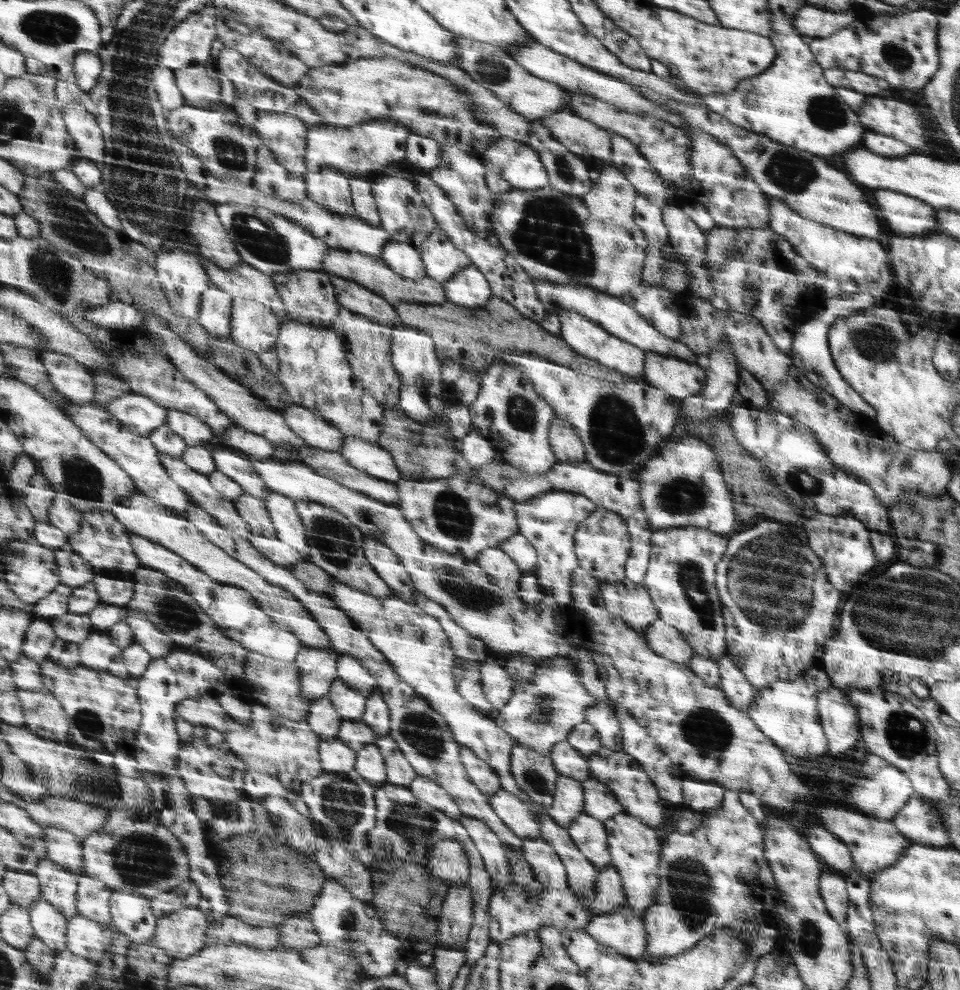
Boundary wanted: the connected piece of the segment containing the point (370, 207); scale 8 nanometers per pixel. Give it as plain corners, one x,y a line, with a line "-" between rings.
349,176
349,185
354,215
372,226
380,226
382,219
375,202
374,191
370,190
370,182
362,180
362,176

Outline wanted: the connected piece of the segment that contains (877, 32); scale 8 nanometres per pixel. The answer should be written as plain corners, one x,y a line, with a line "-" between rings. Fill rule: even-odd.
918,9
900,13
879,13
867,19
854,20
850,26
835,32
827,38
814,38
810,49
815,53
819,65
827,69
848,69
891,82
894,88
919,90
925,87
938,72
939,54
936,37
938,37
939,22
928,9

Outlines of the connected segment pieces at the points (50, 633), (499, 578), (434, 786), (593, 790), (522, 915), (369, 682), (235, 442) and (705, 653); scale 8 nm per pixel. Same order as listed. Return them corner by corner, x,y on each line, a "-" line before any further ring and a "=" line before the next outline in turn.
36,620
28,632
28,640
24,652
34,658
36,662
44,664
50,658
54,642
58,640
54,626
48,620
=
500,548
484,550
484,554
480,554
478,562
480,562
480,566
487,571
493,582
496,582
498,586
504,586
504,590
518,592
520,570
514,564
514,560
510,562
510,556
504,554
=
417,776
415,781
407,787
420,802
432,805
440,810
440,812
446,814
446,816
459,820
463,815
455,799
443,787
440,787
438,783
432,782
432,779
=
590,776
581,783
584,810
583,812
600,819
602,822
609,818
616,817
624,812
624,806
616,798
615,794
604,783
598,782
=
514,886
496,888
489,900
490,938
494,943
510,941
522,933
536,932
541,926
553,924
561,933
575,928
584,929
593,916
583,906
577,894
570,888
555,889
545,887
541,890
540,898
531,897
526,891
=
341,655
337,660
337,678
364,694
366,698
377,688
376,679
370,671
358,659
348,655
=
235,423
227,430
223,439
233,450
238,450
250,458
268,459
275,453
275,447
266,438
=
699,527
657,530
651,537
652,570
648,570
648,578
644,578
641,582
654,600
659,611
659,619
668,625
675,626
680,631
680,634
692,646
694,655
714,659
716,662
727,653
722,603
714,582
716,565
726,550
726,542
728,540
722,538
720,534
712,534

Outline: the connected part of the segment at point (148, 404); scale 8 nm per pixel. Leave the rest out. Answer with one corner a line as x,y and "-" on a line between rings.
134,392
117,398
109,404
108,409
116,418
128,424
130,430
144,436
167,425
169,419
169,408
143,393

